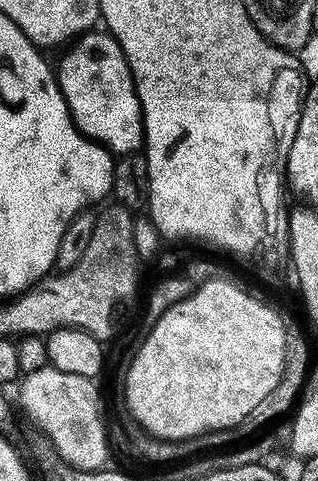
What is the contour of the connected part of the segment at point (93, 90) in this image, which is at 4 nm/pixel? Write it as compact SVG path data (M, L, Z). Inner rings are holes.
M88 31L71 47L63 62L57 65L57 76L59 90L75 126L90 141L104 145L112 154L136 152L144 144L143 108L135 90L131 68L117 39L106 31Z

